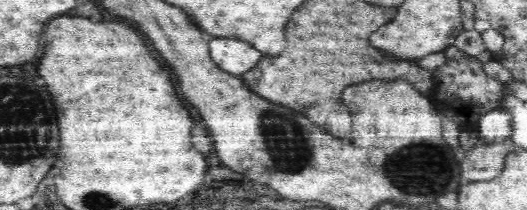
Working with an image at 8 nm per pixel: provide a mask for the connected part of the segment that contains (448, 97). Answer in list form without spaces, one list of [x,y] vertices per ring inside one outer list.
[[[454,43],[441,49],[443,63],[434,72],[433,85],[426,97],[439,112],[444,123],[455,123],[463,133],[473,133],[480,139],[481,119],[496,109],[511,94],[504,83],[493,79],[484,70],[484,63],[477,56],[463,53]]]

